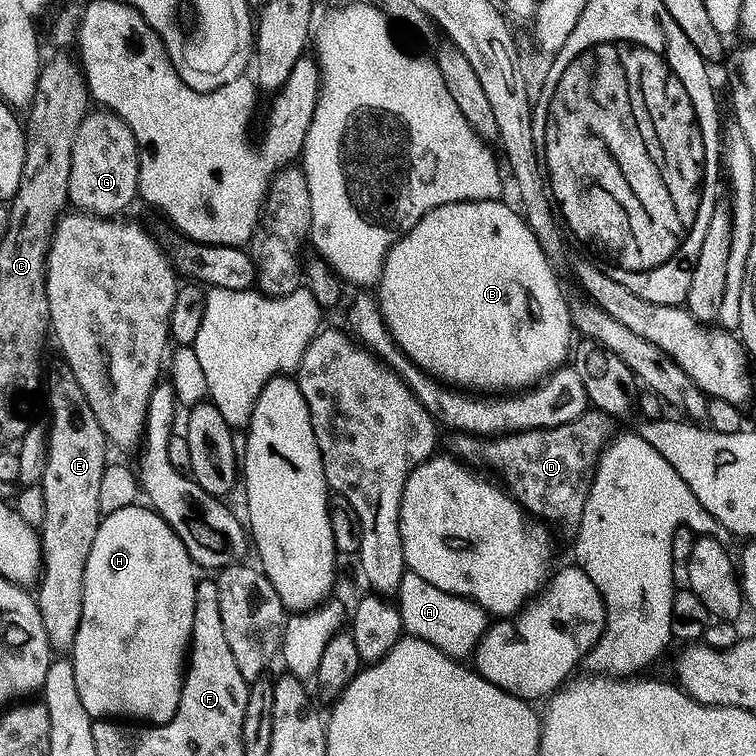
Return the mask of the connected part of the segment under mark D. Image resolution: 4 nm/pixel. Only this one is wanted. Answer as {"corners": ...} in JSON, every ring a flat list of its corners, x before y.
{"corners":[[589,410,583,412,578,418,574,418,574,422,566,422,566,426,535,428,526,432,510,432,491,438,481,438,471,434,456,434,451,437,453,439,451,451,461,461,481,460,486,467,493,468,501,476,499,479,508,495,524,509,525,513,532,515,533,512,536,515,533,517,539,518,549,525,561,524,564,528,575,529,582,518,582,510,586,506,586,498,600,461,600,455,604,453,610,437,613,435,612,424,613,421,604,412]]}

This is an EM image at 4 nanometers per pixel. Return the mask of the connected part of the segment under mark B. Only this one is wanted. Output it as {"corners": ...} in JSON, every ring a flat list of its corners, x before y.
{"corners":[[500,198,494,200,463,200,462,202,454,202,453,204,443,204,434,210,430,210,403,238,401,238,401,240,396,241,396,243,388,249,388,253,384,256,384,265,380,271,380,279,374,288,374,295,379,303,382,318,388,327,388,333,392,335,392,341,404,351,404,355,407,356,413,364,417,364,417,366,419,366,425,374,432,377,433,380,438,380,441,384,451,386,457,390,467,390,473,394,516,394,521,390,527,390,539,384,544,377,555,372,557,368,565,367,566,361,570,356,570,349,574,344,572,315,568,313,568,300,566,299,566,295,564,296,563,290,560,289,559,282,556,281,556,276,558,276,557,269,553,268,550,261,546,258,546,254,542,254,542,246,538,246,538,238,534,238,534,234,531,232,531,228,523,215,521,215,516,208,514,210,510,205,503,204,502,201,503,199]]}

